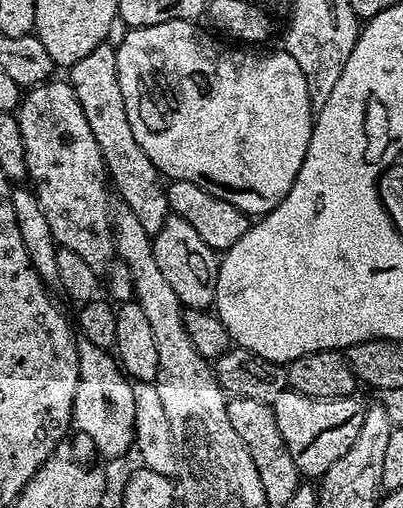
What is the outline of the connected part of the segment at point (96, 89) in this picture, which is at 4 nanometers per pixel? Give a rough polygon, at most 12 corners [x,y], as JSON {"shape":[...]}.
{"shape":[[104,41],[66,80],[119,201],[155,236],[168,192],[142,152]]}

